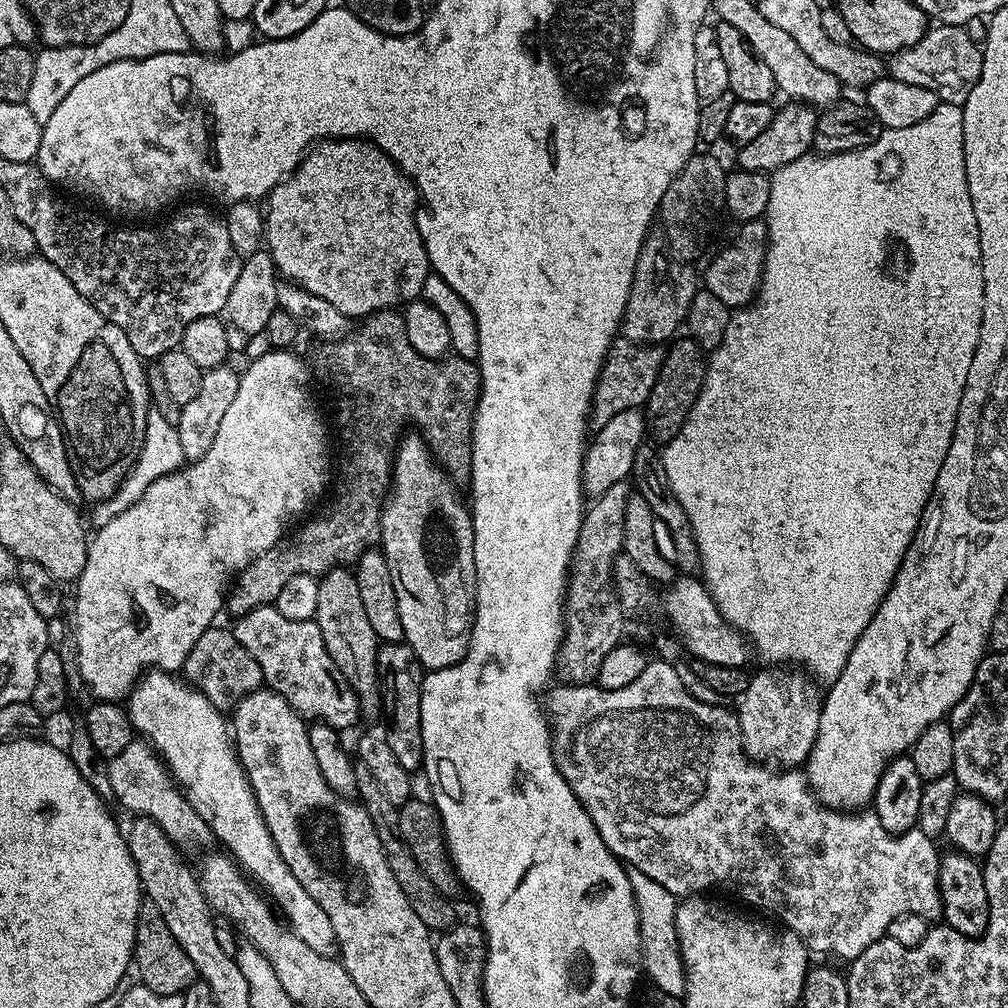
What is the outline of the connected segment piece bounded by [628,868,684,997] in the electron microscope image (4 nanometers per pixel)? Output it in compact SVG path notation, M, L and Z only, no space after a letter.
M628 868L628 877L638 906L638 922L644 951L643 971L660 987L659 991L663 995L683 997L684 963L680 957L678 930L676 929L678 897L670 894L670 890L666 890L666 886L658 886L658 882L654 882L654 878L646 878L646 874L642 874L637 868Z

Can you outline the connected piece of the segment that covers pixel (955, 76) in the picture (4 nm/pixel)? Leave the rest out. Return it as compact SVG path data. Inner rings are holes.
M939 23L929 27L918 43L893 53L887 59L886 70L889 77L911 86L928 88L945 104L964 105L966 98L970 98L970 90L974 90L982 74L984 57L981 45L972 41L968 31L967 27Z

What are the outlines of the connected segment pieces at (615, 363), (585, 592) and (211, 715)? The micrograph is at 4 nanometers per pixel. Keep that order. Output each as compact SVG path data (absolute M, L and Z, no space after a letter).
M623 338L612 341L596 383L596 393L592 395L590 424L593 429L606 426L614 414L622 414L631 408L643 409L650 398L650 390L654 390L654 382L658 382L664 353L665 349L660 344L635 344Z
M619 480L587 505L584 521L578 534L576 552L568 573L568 595L564 601L564 640L556 655L555 671L566 684L591 684L602 661L614 646L622 643L626 613L616 597L612 583L612 567L624 547L626 502L634 495L628 480Z
M159 670L145 671L140 677L136 687L126 697L126 711L132 719L133 729L160 753L161 760L167 764L169 772L172 773L172 779L176 781L176 787L188 797L192 809L206 822L209 833L215 839L217 836L224 843L223 851L231 856L237 865L267 893L271 903L282 913L288 927L294 934L298 934L298 938L302 938L302 942L306 942L306 946L310 946L310 950L323 956L335 957L338 949L334 926L331 925L326 910L322 910L322 906L318 906L318 902L314 902L314 898L310 898L310 894L302 890L302 882L298 882L290 866L286 866L262 818L248 776L236 754L234 740L230 735L230 724L225 713L213 706L206 698L206 694L202 694L199 688L193 688L187 680L171 672Z

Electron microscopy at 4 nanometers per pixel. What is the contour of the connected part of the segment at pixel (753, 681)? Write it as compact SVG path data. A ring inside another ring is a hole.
M782 666L765 668L758 673L754 672L748 679L746 690L738 697L736 713L739 718L739 730L742 734L745 752L752 759L773 762L778 760L786 768L803 765L817 740L818 723L823 708L823 693L817 681L810 677L805 671L786 670Z

